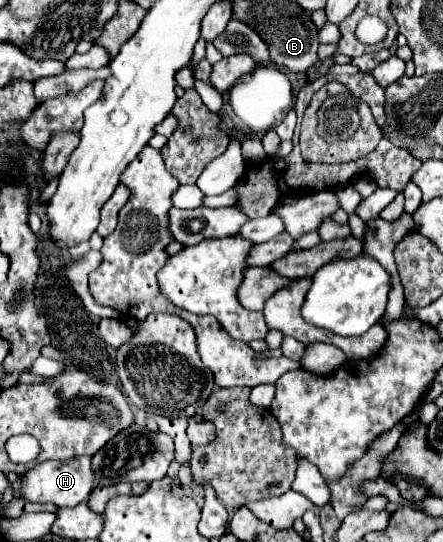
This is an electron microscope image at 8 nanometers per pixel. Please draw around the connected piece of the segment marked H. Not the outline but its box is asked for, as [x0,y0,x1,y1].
[22,457,96,507]

